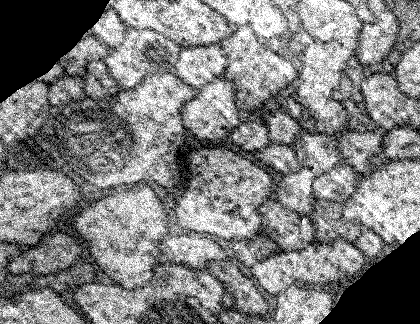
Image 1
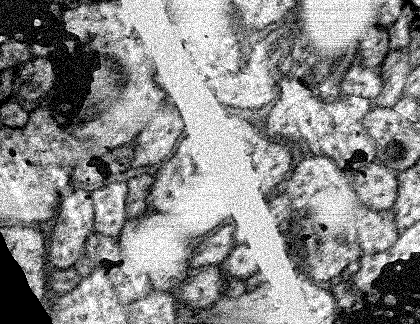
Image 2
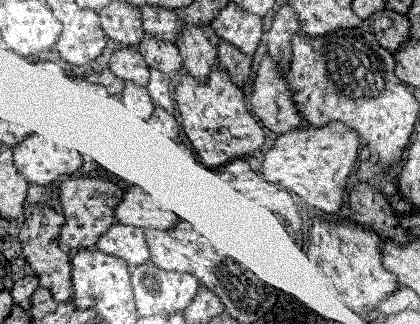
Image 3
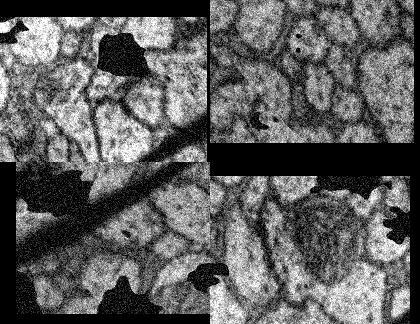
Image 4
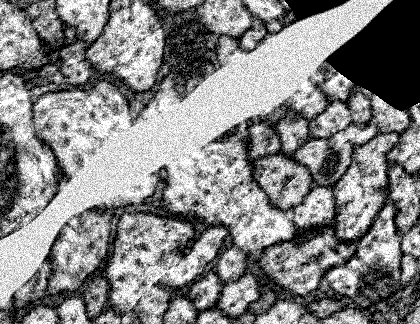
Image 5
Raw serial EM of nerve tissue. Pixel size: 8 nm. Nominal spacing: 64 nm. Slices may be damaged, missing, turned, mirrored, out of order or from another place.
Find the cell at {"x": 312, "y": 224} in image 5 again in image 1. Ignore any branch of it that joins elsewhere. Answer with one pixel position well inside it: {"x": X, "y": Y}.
{"x": 196, "y": 65}

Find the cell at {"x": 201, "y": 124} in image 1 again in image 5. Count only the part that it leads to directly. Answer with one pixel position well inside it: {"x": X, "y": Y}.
{"x": 259, "y": 224}

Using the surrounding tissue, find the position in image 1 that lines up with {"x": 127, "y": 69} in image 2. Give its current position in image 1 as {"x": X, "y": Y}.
{"x": 150, "y": 310}

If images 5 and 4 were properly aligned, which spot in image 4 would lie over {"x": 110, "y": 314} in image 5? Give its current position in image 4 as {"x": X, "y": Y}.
{"x": 390, "y": 23}

